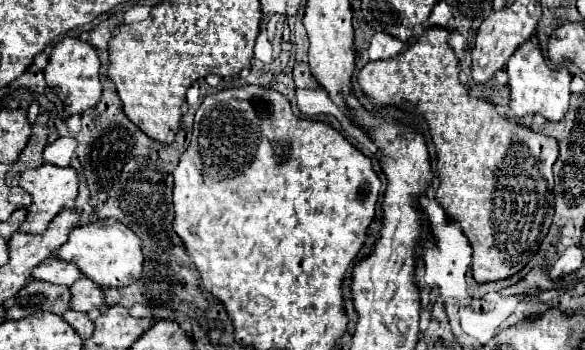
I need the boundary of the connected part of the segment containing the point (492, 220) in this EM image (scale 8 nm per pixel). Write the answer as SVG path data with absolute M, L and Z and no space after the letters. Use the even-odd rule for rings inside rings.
M430 27L430 29L424 29L424 33L418 37L418 41L414 45L410 45L402 55L396 55L392 59L386 59L386 61L370 61L368 65L362 67L362 71L358 73L358 85L362 89L362 93L374 101L374 105L380 105L380 107L402 107L404 103L412 103L416 107L416 113L428 123L428 131L432 135L432 143L436 147L436 173L438 173L438 179L440 179L440 187L436 189L436 201L440 203L440 207L446 211L446 217L450 221L456 221L460 223L464 235L468 237L470 241L470 247L472 247L472 277L476 279L476 283L488 283L488 281L500 281L500 279L508 279L512 275L516 275L520 269L526 267L526 263L538 253L540 249L540 243L544 241L548 229L550 229L550 223L552 223L552 217L554 217L554 177L552 177L552 165L558 157L558 143L556 139L552 137L546 137L546 135L540 135L540 133L532 133L530 129L524 129L520 127L514 119L506 119L504 115L498 113L498 109L494 105L490 105L486 99L476 99L476 97L470 97L468 95L468 89L464 85L460 85L458 81L458 63L456 63L456 55L454 51L448 47L448 31L444 27Z

